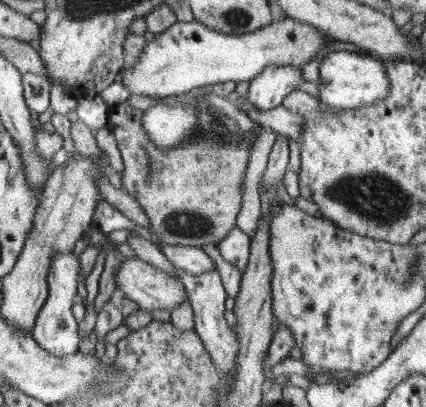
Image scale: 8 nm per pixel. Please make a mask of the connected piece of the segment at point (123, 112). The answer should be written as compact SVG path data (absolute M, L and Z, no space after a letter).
M127 103L119 104L110 110L107 127L117 140L124 162L123 188L139 202L149 218L151 225L145 235L158 245L202 247L203 244L219 244L237 226L244 198L242 184L246 182L250 162L250 140L258 138L261 132L251 128L247 135L227 117L223 119L225 126L219 126L213 120L211 109L207 112L201 109L198 122L204 138L199 143L165 150L157 148L147 136L144 116L143 110L133 109Z

